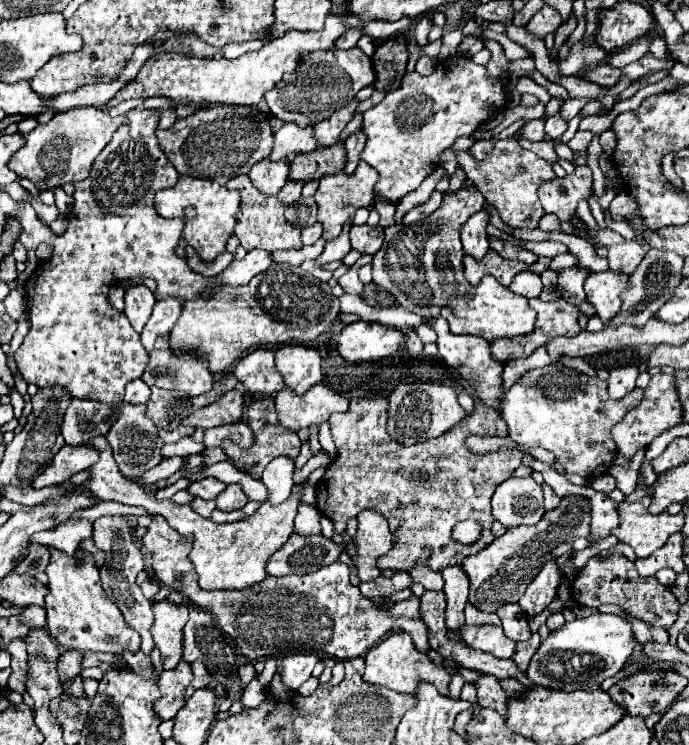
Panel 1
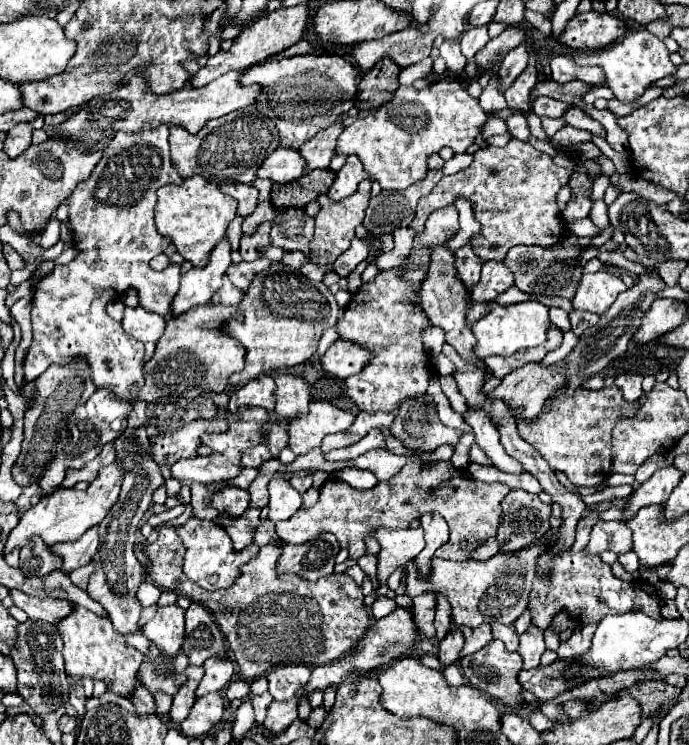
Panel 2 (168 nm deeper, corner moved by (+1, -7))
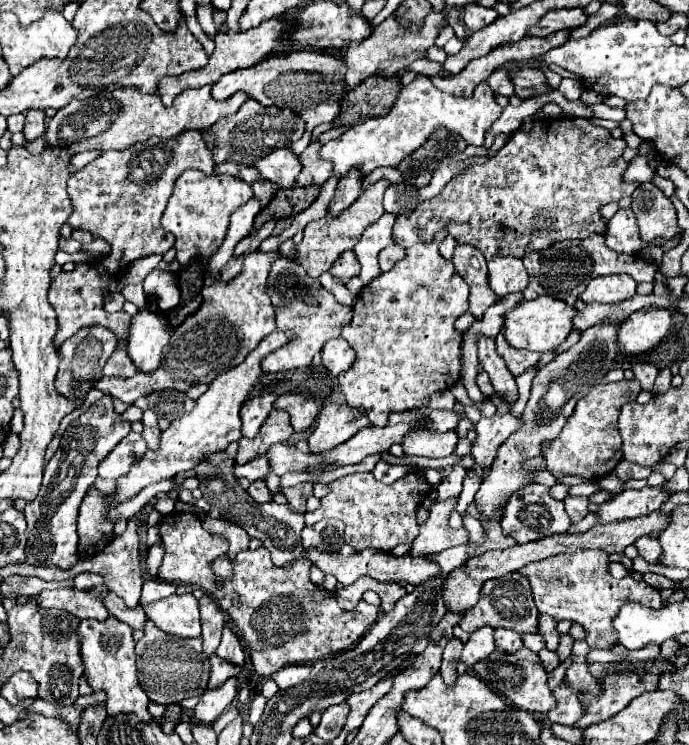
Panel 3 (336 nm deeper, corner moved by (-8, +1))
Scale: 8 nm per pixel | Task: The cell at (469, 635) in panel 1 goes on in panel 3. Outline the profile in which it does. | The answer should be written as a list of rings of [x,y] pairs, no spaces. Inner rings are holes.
[[[522,647],[520,651],[516,651],[508,657],[504,657],[504,653],[492,651],[488,655],[488,659],[474,665],[474,671],[494,691],[508,697],[516,709],[522,709],[528,713],[548,713],[550,709],[556,707],[556,699],[554,699],[552,691],[548,689],[548,673],[544,671],[538,655],[526,647]]]

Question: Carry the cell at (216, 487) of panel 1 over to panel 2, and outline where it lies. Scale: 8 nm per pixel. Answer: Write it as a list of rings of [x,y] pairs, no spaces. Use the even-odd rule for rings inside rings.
[[[223,487],[213,495],[211,505],[217,511],[225,511],[229,515],[241,515],[247,509],[247,491],[237,487]]]

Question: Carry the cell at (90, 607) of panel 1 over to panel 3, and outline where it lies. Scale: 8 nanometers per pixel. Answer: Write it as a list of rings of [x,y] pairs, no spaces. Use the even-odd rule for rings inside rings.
[[[108,617],[108,621],[92,621],[84,619],[80,621],[80,643],[82,643],[82,661],[84,661],[84,675],[88,685],[94,689],[94,693],[104,691],[106,701],[104,707],[110,717],[116,717],[120,713],[136,713],[138,721],[148,723],[154,721],[154,717],[148,713],[148,697],[144,689],[140,689],[138,677],[136,677],[136,655],[134,655],[134,639],[132,629],[124,623],[120,623],[116,617]]]

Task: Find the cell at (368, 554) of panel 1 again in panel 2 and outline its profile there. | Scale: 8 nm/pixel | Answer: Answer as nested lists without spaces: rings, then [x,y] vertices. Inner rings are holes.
[[[377,527],[371,533],[373,539],[381,545],[377,553],[377,581],[379,585],[387,583],[387,577],[397,569],[403,567],[407,561],[415,559],[415,555],[425,547],[423,529],[387,529]]]

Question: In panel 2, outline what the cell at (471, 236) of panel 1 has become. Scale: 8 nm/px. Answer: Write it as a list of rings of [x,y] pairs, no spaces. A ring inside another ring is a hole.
[[[471,245],[457,249],[455,259],[457,259],[455,265],[459,265],[459,279],[465,283],[467,289],[471,289],[471,285],[475,285],[475,281],[479,281],[483,261],[475,255],[475,249]]]

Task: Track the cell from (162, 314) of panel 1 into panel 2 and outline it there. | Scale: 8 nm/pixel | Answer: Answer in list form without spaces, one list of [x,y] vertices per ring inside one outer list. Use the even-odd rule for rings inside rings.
[[[227,239],[219,241],[219,245],[211,251],[211,261],[203,269],[191,269],[181,275],[181,287],[171,303],[169,317],[175,319],[189,311],[195,305],[207,305],[215,289],[221,285],[221,275],[231,265],[231,247]]]

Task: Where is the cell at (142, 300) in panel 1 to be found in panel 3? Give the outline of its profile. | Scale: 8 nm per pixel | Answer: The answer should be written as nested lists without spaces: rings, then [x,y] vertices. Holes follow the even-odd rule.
[[[138,311],[138,315],[132,317],[128,355],[138,371],[154,373],[160,367],[162,347],[168,343],[170,335],[172,329],[168,329],[168,321],[164,321],[164,317],[156,317],[156,313]]]

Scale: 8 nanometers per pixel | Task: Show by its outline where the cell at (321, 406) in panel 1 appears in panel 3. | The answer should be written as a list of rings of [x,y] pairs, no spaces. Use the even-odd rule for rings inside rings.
[[[326,403],[316,419],[314,431],[308,437],[308,445],[312,453],[326,453],[344,441],[348,441],[352,435],[356,435],[362,427],[368,425],[360,413],[356,413],[356,421],[350,421],[352,409],[346,405],[334,405]]]

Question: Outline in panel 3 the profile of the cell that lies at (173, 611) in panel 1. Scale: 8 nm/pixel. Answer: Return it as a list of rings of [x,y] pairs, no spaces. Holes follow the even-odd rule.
[[[170,595],[156,603],[144,605],[150,621],[164,633],[176,637],[200,637],[198,599],[194,595]]]

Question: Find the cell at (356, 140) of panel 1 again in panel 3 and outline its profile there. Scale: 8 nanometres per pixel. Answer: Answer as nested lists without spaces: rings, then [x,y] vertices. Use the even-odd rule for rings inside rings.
[[[352,173],[352,177],[344,177],[344,181],[338,181],[336,193],[328,205],[328,215],[338,217],[360,197],[360,193],[362,193],[362,181],[356,181],[356,173]]]

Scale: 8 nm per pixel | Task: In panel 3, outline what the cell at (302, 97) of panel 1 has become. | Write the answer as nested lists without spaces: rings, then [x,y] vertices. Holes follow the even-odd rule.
[[[308,51],[272,55],[248,69],[238,69],[234,73],[220,77],[220,81],[212,85],[212,97],[216,101],[224,101],[238,91],[246,93],[250,99],[258,101],[264,107],[276,105],[280,109],[292,109],[294,113],[300,113],[304,121],[308,121],[308,133],[304,133],[304,137],[290,147],[292,153],[296,155],[300,155],[308,147],[310,131],[316,125],[332,123],[334,117],[338,117],[340,101],[348,93],[344,85],[344,63],[336,57],[324,53],[308,53]]]

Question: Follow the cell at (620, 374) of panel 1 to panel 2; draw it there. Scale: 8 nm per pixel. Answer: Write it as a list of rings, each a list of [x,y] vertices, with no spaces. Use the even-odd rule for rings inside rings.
[[[625,373],[615,379],[615,385],[621,389],[625,401],[637,401],[641,397],[641,381],[643,381],[643,375]]]

